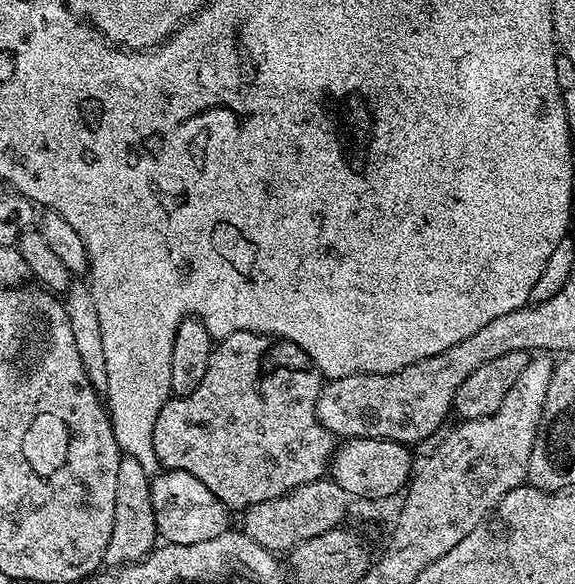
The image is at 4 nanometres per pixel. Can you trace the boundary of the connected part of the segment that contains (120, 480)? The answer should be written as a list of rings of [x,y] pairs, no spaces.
[[[123,455],[120,469],[116,472],[116,513],[112,517],[112,537],[108,537],[108,549],[104,560],[107,568],[124,567],[128,563],[139,563],[145,555],[149,555],[159,542],[156,513],[153,511],[151,476],[144,473],[144,469],[132,457]]]

